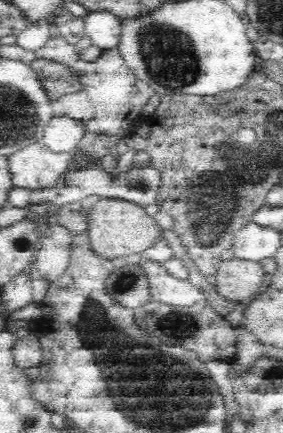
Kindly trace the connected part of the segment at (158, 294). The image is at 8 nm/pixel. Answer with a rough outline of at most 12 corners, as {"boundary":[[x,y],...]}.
{"boundary":[[145,257],[152,301],[177,307],[204,299],[201,288]]}

